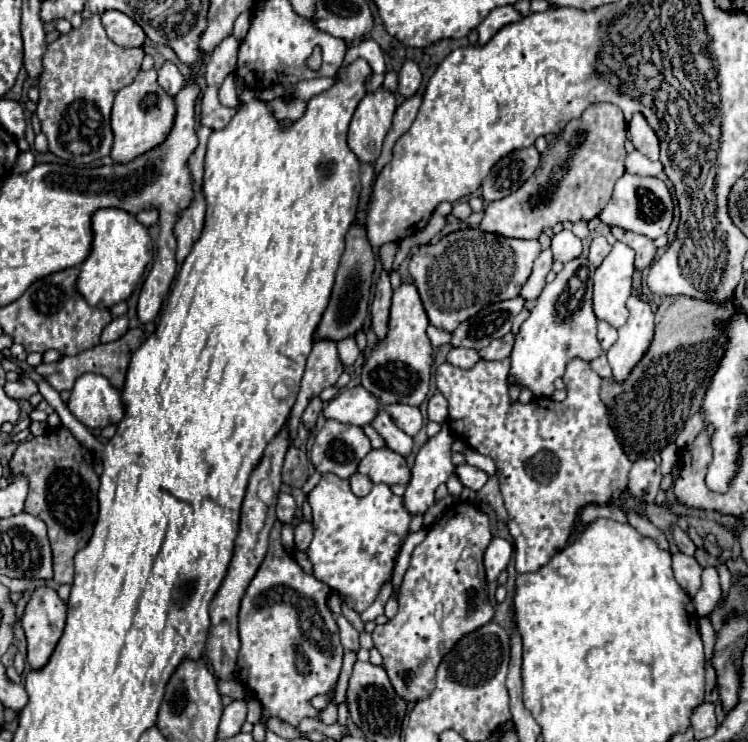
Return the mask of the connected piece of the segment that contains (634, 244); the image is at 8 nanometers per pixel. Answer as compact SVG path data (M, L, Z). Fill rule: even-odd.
M612 226L610 232L616 236L616 240L628 244L636 252L636 268L638 270L650 268L650 264L656 258L656 252L658 252L658 248L654 246L652 238L642 236L642 234L634 234L634 232L628 232L628 230L622 230L618 226Z

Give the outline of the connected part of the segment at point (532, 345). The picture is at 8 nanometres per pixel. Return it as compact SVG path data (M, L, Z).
M580 256L564 264L564 270L554 282L546 284L530 312L530 318L520 326L510 354L508 386L518 384L528 388L536 398L550 398L554 380L562 378L566 364L574 358L592 362L604 354L596 338L596 316L592 310L592 264Z

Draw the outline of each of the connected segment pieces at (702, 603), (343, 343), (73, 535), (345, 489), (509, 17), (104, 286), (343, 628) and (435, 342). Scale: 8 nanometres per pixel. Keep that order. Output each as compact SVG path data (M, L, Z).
M706 568L702 572L702 588L692 598L692 602L696 606L697 616L704 617L710 614L715 609L720 597L721 586L719 583L719 574L714 568Z
M350 336L350 338L344 338L338 342L338 354L340 354L340 360L344 366L352 366L360 354L358 346L356 346L356 340Z
M60 426L60 428L50 430L44 436L20 442L18 450L14 452L14 458L10 460L10 468L12 468L12 474L8 476L8 480L12 480L14 474L24 474L30 480L30 492L28 492L28 498L24 504L24 512L42 518L44 524L48 526L48 538L52 544L52 554L54 554L54 580L58 584L72 584L72 580L74 580L74 562L72 560L74 560L76 552L88 544L88 540L94 532L96 518L98 518L96 492L98 492L100 482L98 482L98 474L94 472L92 452L88 448L84 448L72 436L72 432L68 428Z
M322 474L318 486L308 494L308 502L314 514L314 540L308 546L306 554L314 566L314 576L330 588L338 590L344 602L360 614L376 600L380 588L392 580L396 556L410 532L412 514L406 510L404 498L392 494L392 490L386 484L376 484L368 496L358 498L352 494L350 482L342 480L336 474Z
M500 6L500 8L494 8L478 26L478 42L480 44L486 44L502 26L506 24L512 24L512 22L518 22L522 20L524 16L514 8L514 6Z
M102 208L92 216L94 246L86 262L80 266L78 292L84 300L100 310L110 310L114 304L128 300L134 288L140 284L146 264L152 260L152 240L148 228L142 226L132 214L116 208Z
M338 616L336 622L338 622L338 628L340 628L340 638L342 638L344 650L358 652L358 650L360 650L360 644L358 644L358 632L352 628L352 624L350 624L344 616Z
M430 326L428 328L428 338L430 338L430 344L432 344L432 358L436 358L436 354L438 354L438 348L442 346L442 344L448 344L450 342L450 332L440 332L438 328L434 328L434 326Z

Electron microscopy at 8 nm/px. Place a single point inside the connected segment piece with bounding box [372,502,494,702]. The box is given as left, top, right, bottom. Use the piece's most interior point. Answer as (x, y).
(439, 601)

